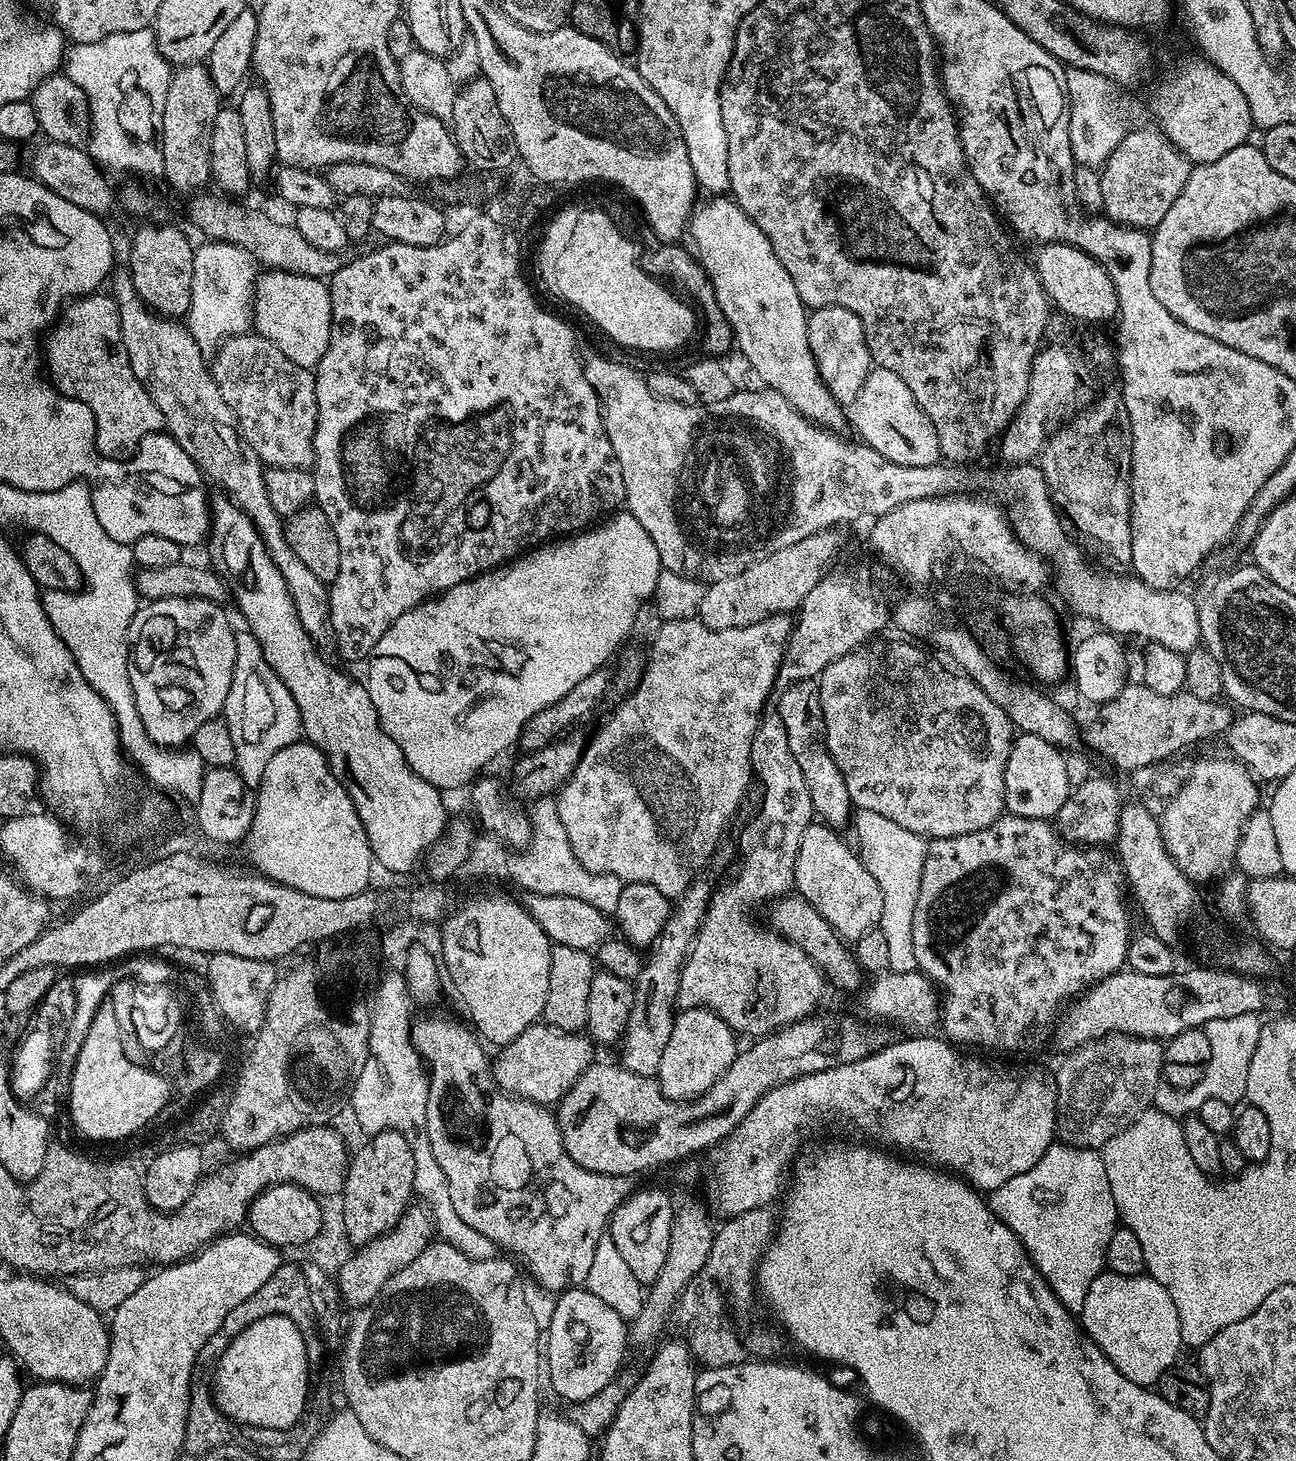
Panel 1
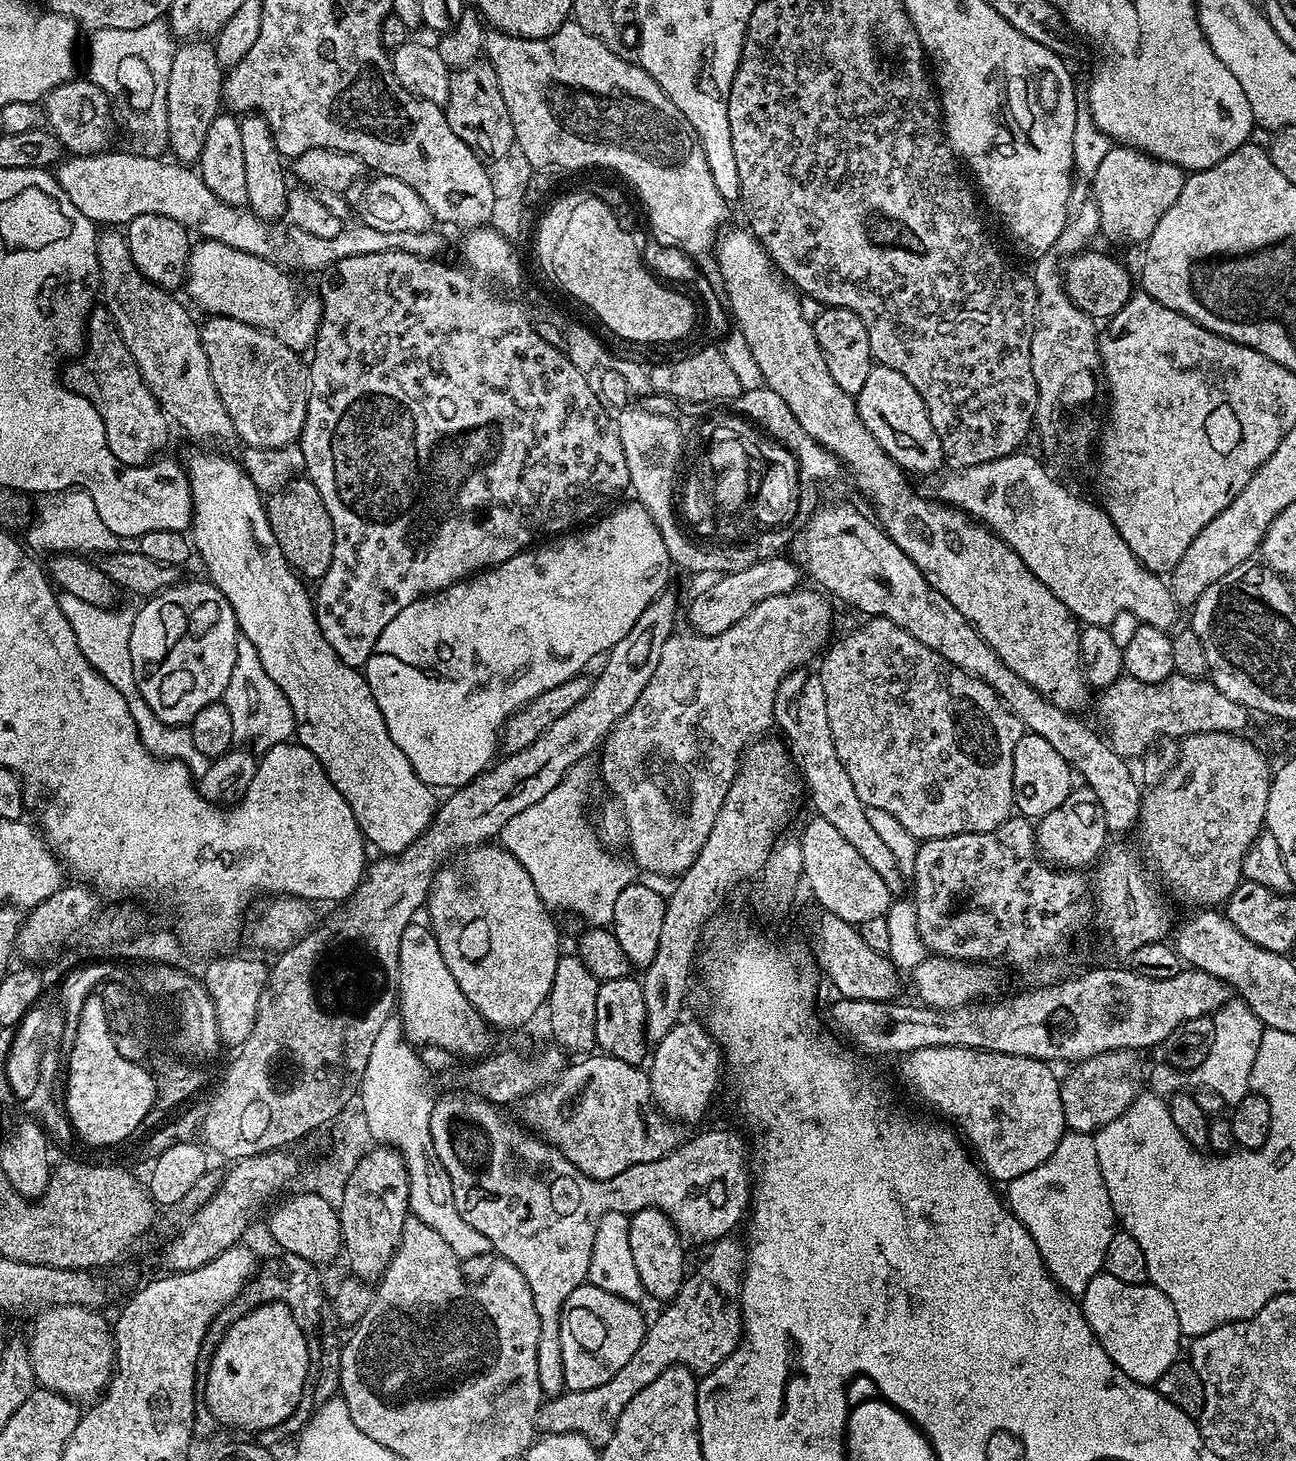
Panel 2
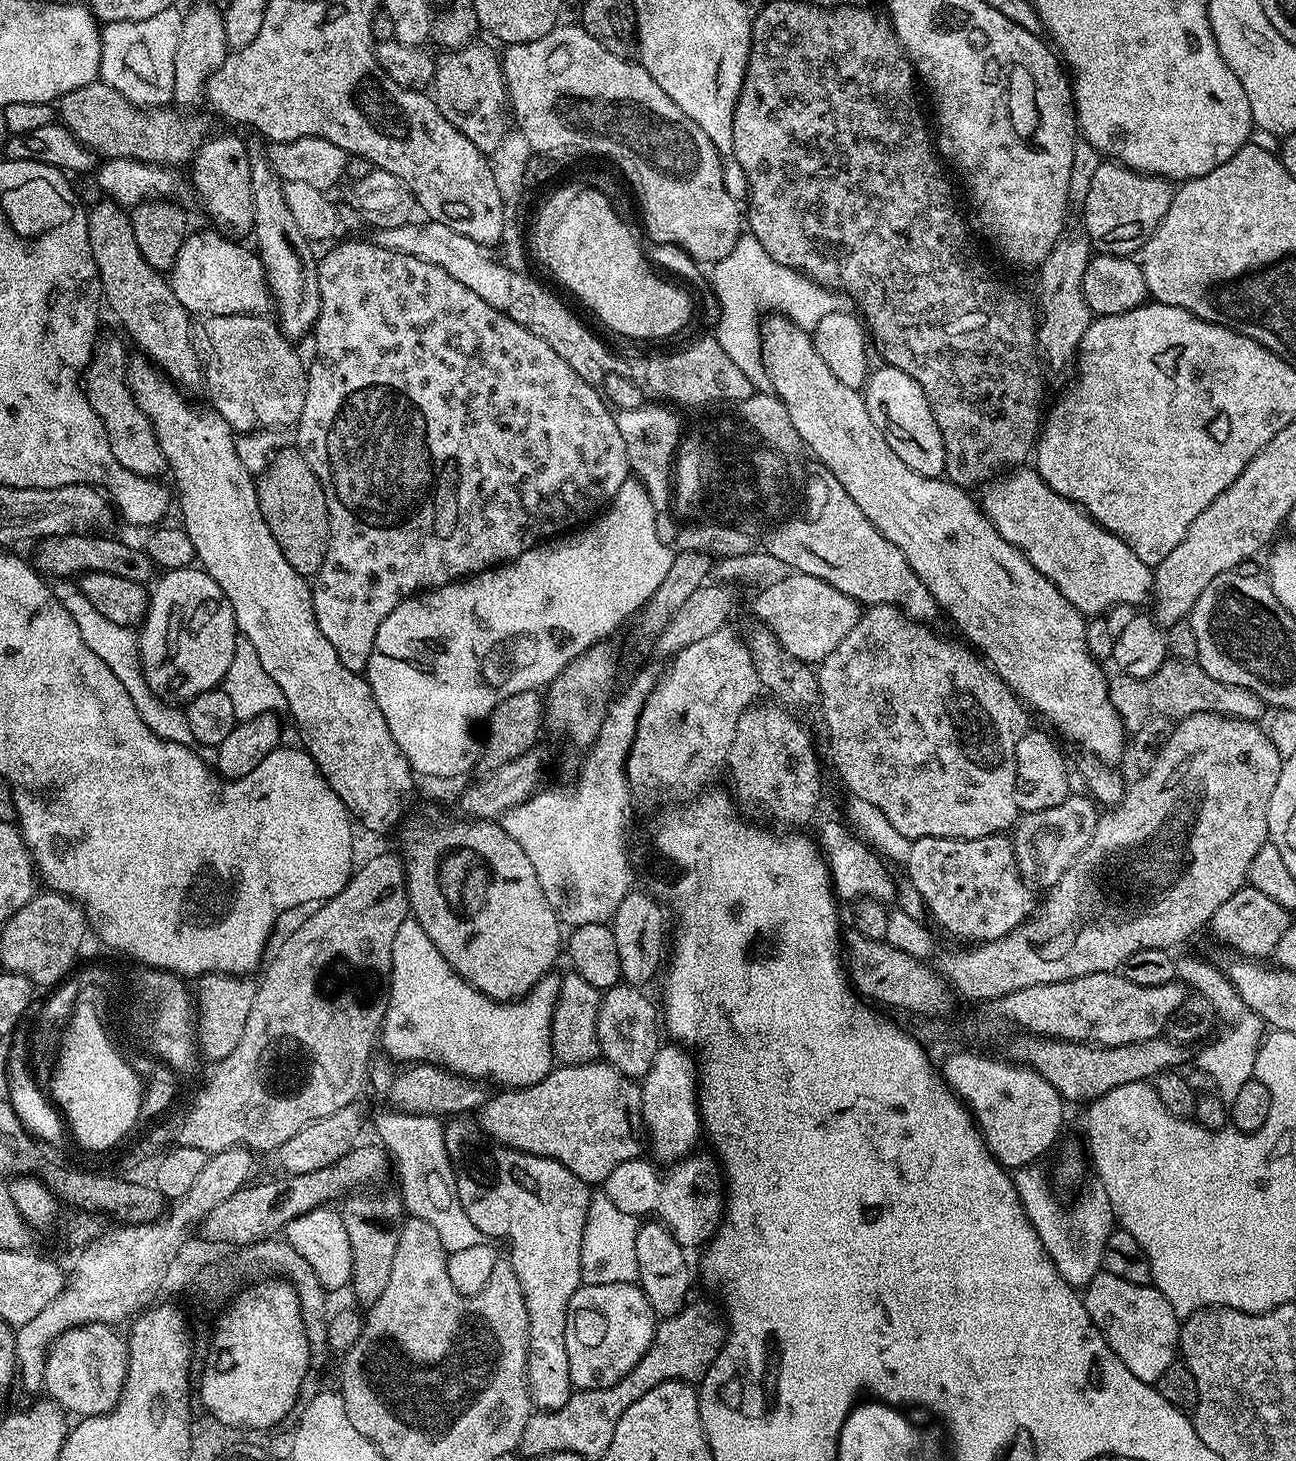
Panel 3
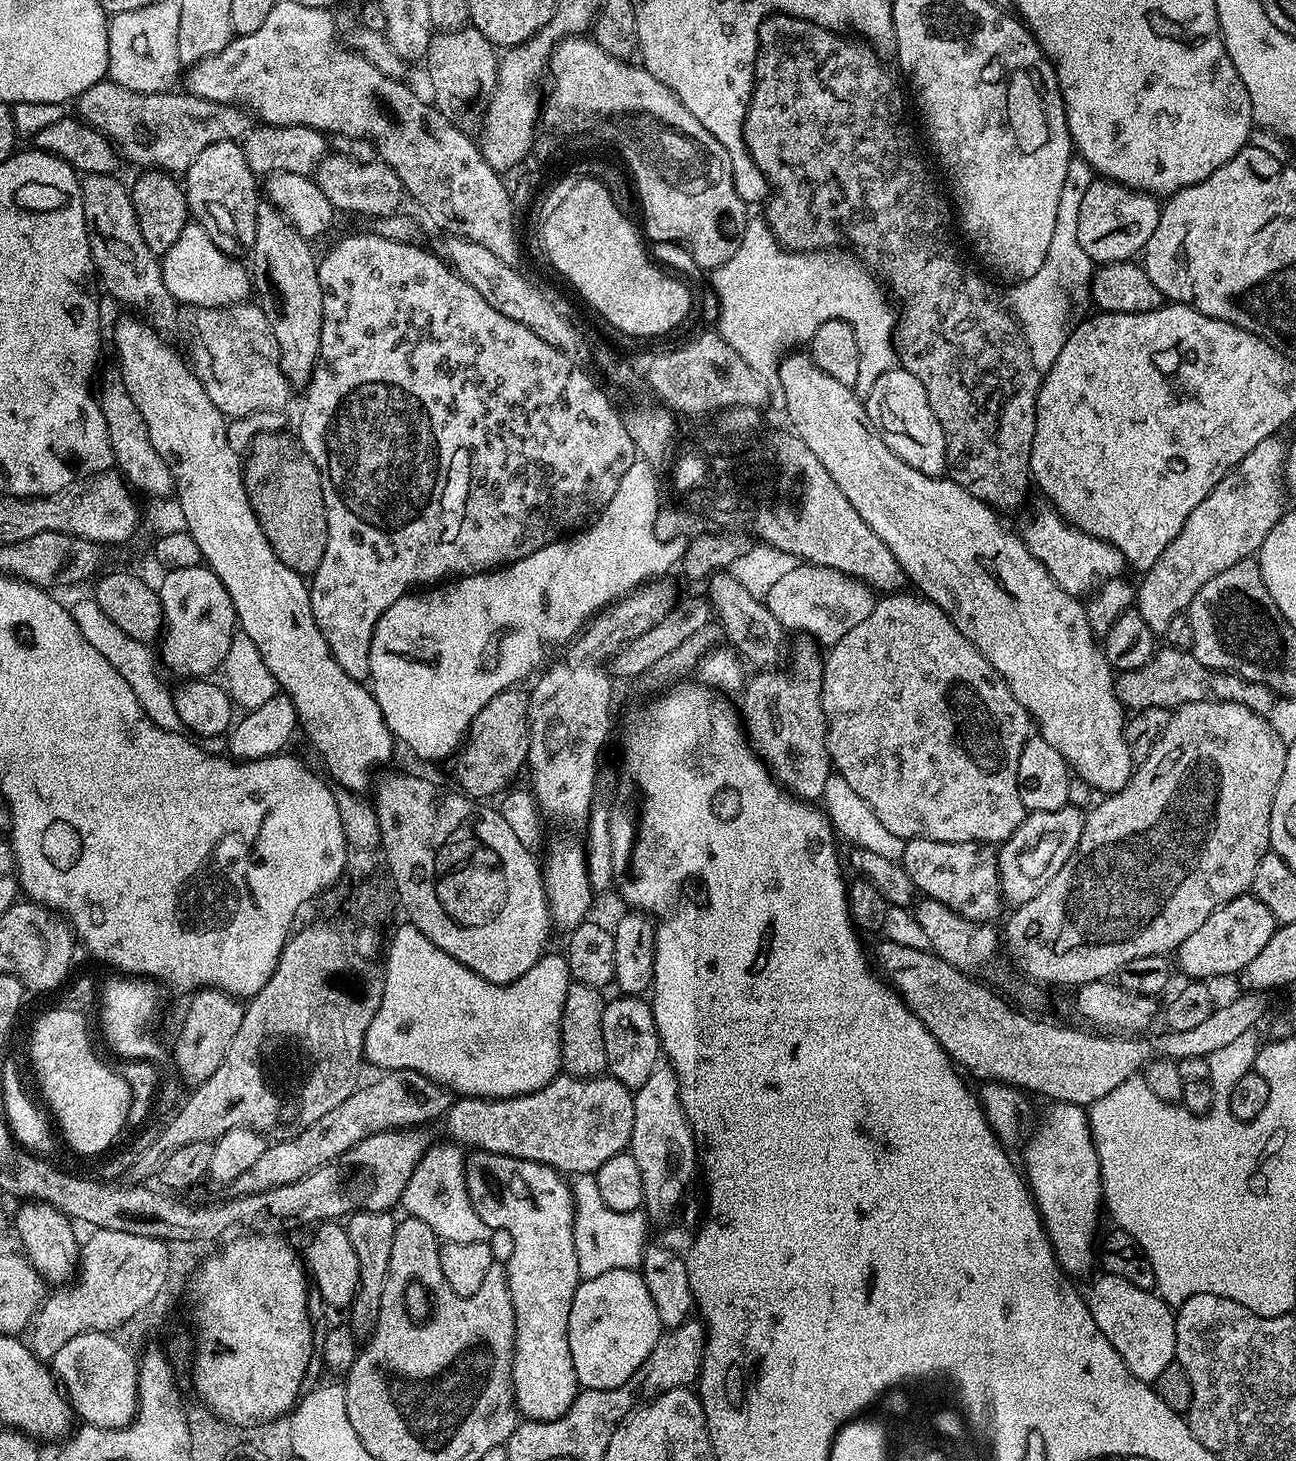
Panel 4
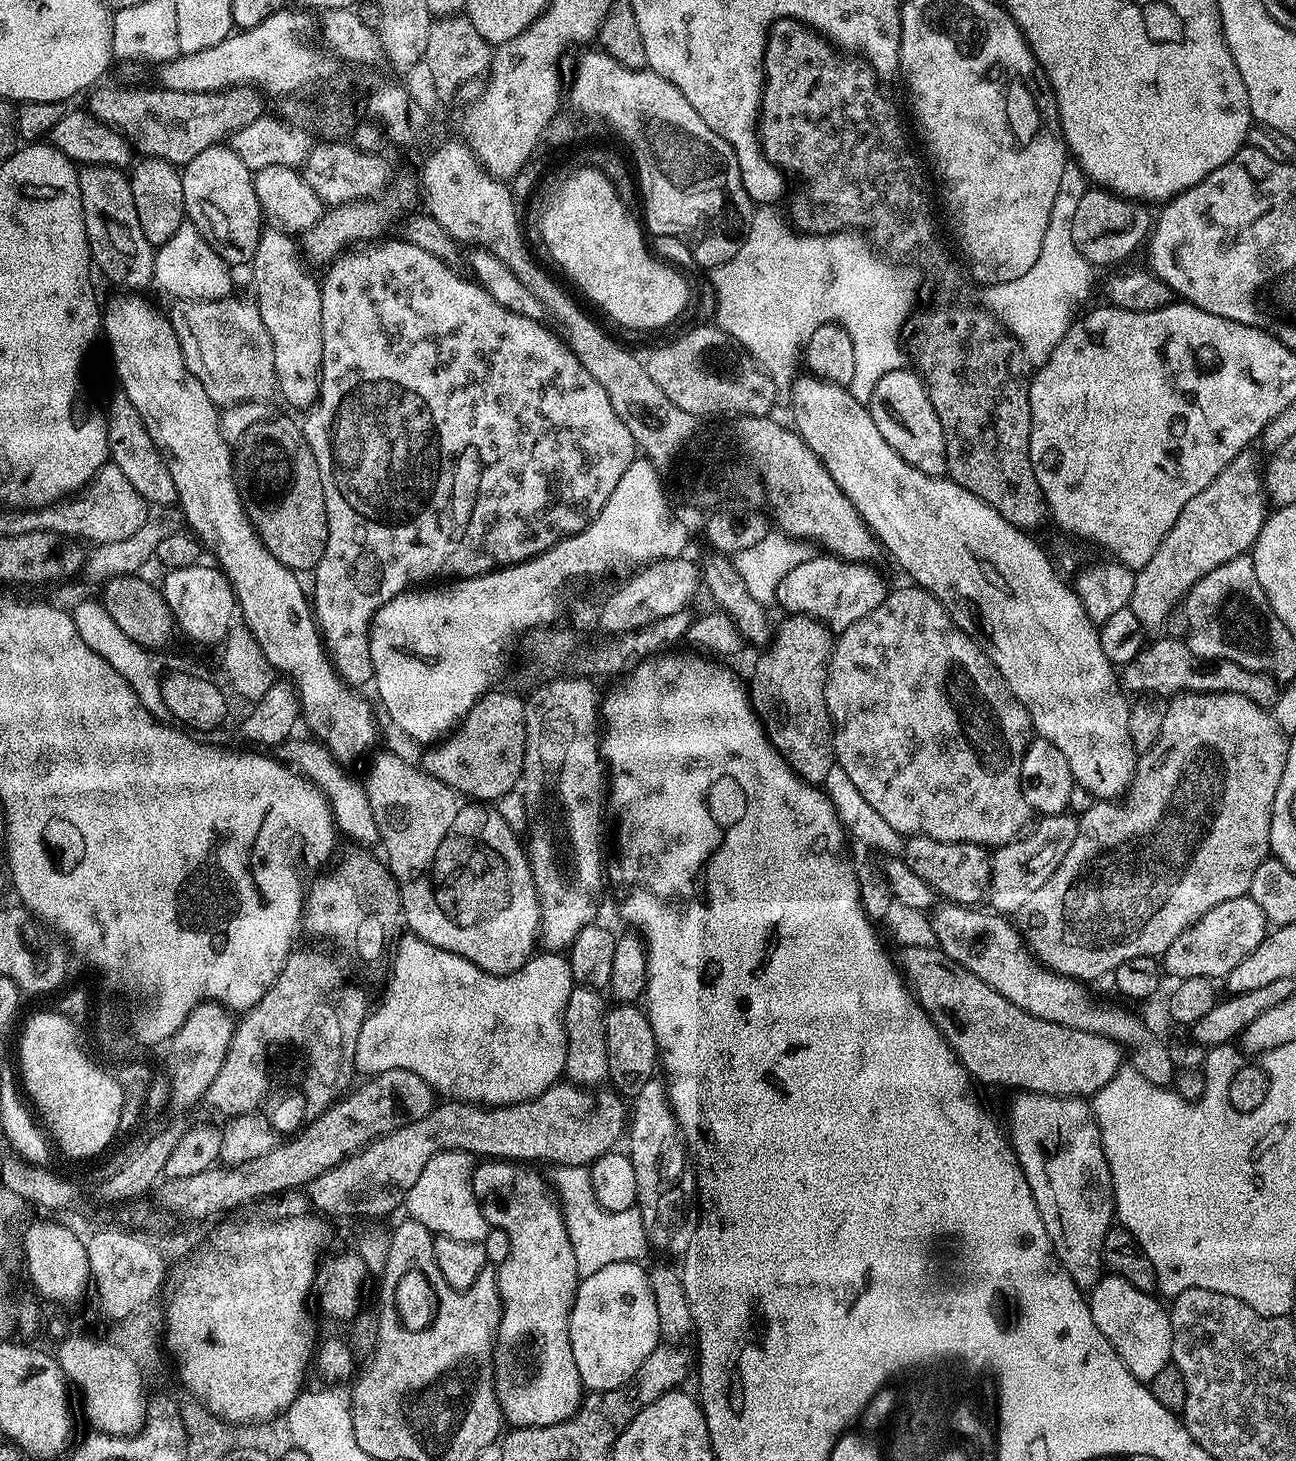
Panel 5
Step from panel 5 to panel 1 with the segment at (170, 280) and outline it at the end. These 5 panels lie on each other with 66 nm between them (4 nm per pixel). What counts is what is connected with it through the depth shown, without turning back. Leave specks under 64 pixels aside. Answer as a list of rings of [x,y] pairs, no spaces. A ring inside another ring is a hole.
[[[261,271],[254,289],[252,322],[259,336],[274,342],[290,362],[315,369],[322,354],[326,354],[326,346],[330,346],[332,303],[327,283],[319,276]]]

